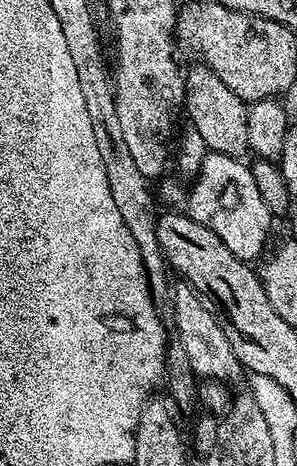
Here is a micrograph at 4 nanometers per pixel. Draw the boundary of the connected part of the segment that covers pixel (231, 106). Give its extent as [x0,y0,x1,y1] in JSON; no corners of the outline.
[184,62,249,157]

